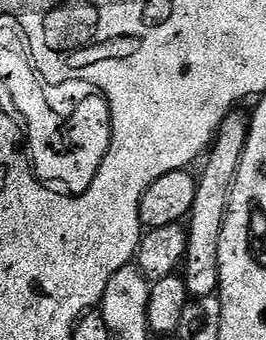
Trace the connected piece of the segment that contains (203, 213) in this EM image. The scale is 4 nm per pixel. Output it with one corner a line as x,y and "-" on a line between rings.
240,111
229,113
228,117
220,124
220,130
216,132
216,139
212,142
206,153
206,160
203,162
204,174
199,174
196,195
194,197
194,207
186,221
186,232
188,234
188,253
182,262
182,273
187,283
188,292
193,298
210,297
219,290
220,287
220,264
218,263
218,243
222,235
224,220
228,214
228,204
232,198
232,188
238,175
238,167
242,163
244,148
248,143
248,130
250,121
244,117

